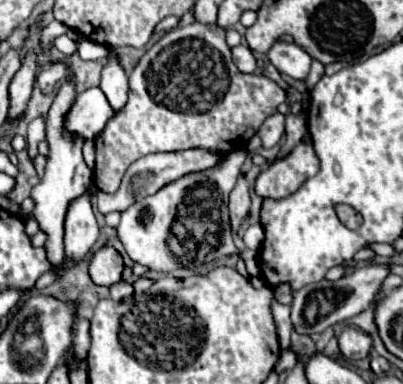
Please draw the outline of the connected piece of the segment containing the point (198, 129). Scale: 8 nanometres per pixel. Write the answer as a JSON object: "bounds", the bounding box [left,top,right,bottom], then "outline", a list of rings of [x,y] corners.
{"bounds":[94,23,286,193],"outline":[[[190,23],[166,31],[138,61],[130,75],[128,103],[106,123],[96,143],[96,171],[94,181],[100,191],[114,193],[120,187],[126,169],[140,157],[164,151],[206,149],[220,155],[244,149],[256,135],[266,117],[274,115],[278,105],[286,101],[286,91],[264,75],[240,73],[232,61],[230,47],[226,45],[226,31],[222,27]]]}

